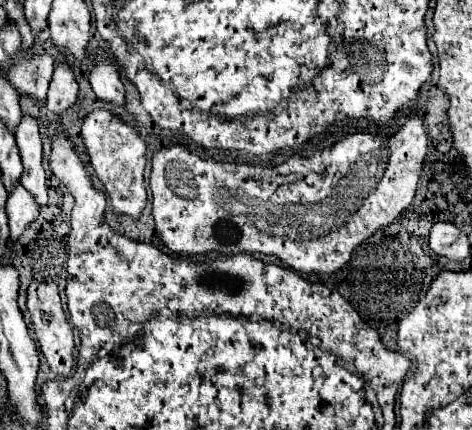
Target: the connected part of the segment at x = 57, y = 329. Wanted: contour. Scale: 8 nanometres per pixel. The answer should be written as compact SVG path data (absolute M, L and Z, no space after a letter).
M32 283L28 287L28 311L32 315L32 323L34 323L34 333L36 333L36 341L40 345L42 355L46 357L48 365L52 371L56 371L62 377L70 377L74 373L74 337L72 337L72 325L68 323L64 311L62 311L62 303L60 303L60 295L54 283Z

